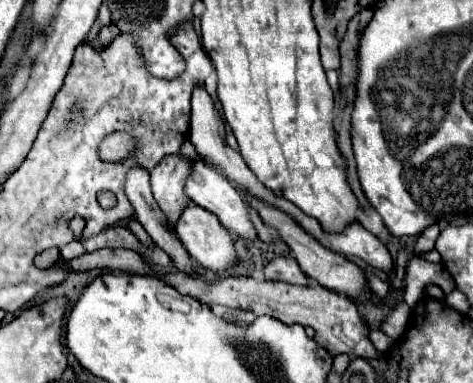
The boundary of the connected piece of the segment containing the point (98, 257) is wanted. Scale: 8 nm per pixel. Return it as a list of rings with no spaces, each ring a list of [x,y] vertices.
[[[99,249],[93,253],[85,253],[73,261],[65,263],[69,269],[97,269],[97,267],[109,267],[119,271],[133,271],[133,273],[149,273],[149,267],[141,261],[141,257],[131,249]]]

